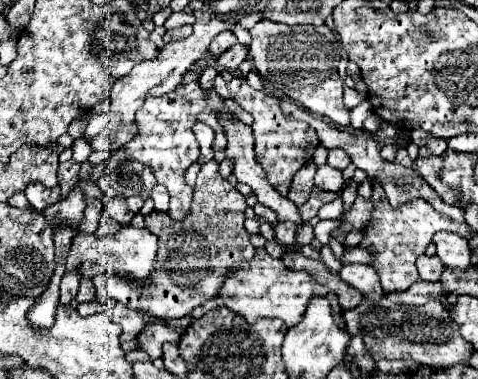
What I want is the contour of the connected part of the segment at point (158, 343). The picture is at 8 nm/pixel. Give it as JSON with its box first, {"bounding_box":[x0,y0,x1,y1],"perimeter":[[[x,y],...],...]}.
{"bounding_box":[137,324,181,360],"perimeter":[[[151,324],[151,326],[137,338],[137,342],[139,342],[141,350],[145,350],[145,352],[149,354],[149,358],[155,360],[155,358],[161,356],[161,346],[163,346],[165,342],[179,342],[179,338],[181,338],[181,334],[175,332],[175,330],[169,328],[169,326],[165,326],[165,324]]]}

